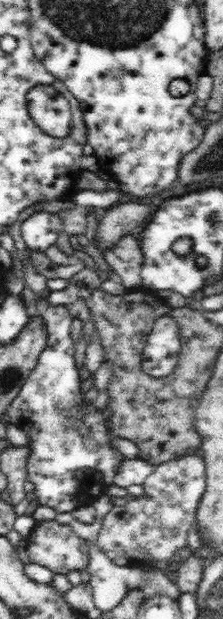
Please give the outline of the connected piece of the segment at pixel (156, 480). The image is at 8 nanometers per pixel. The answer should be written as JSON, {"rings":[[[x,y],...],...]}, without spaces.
{"rings":[[[197,453],[170,459],[154,467],[144,481],[144,494],[128,496],[124,506],[114,507],[104,516],[96,544],[116,565],[136,566],[148,561],[168,561],[187,545],[188,531],[206,490],[206,469]]]}

